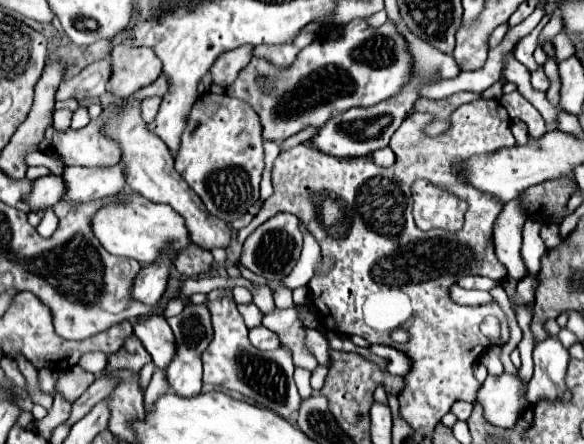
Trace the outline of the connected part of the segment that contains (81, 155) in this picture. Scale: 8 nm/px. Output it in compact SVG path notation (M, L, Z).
M101 116L97 120L91 120L85 128L79 130L57 130L53 124L47 126L45 138L39 144L39 150L47 156L59 156L65 166L87 166L87 168L109 168L117 164L117 146L109 142L109 138L101 138Z

